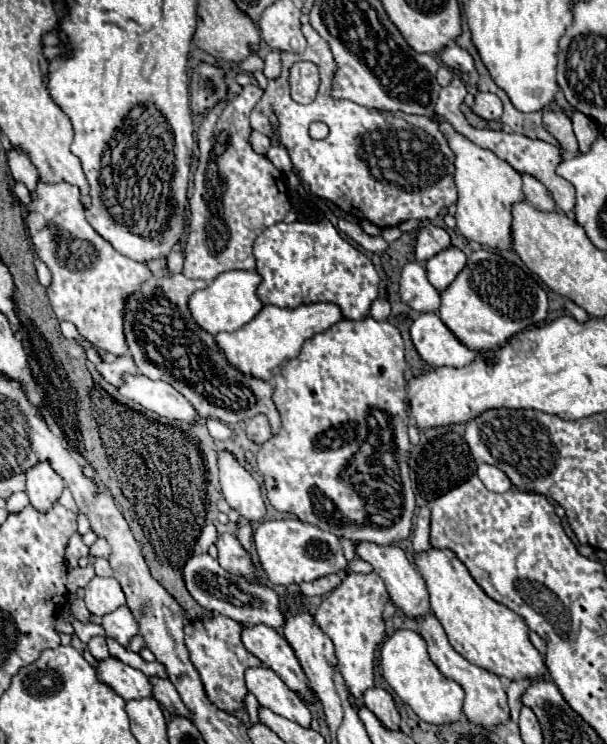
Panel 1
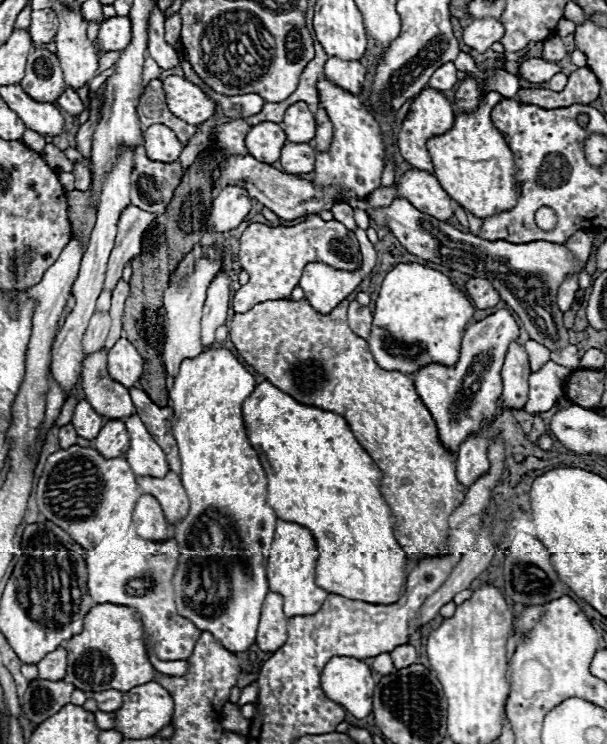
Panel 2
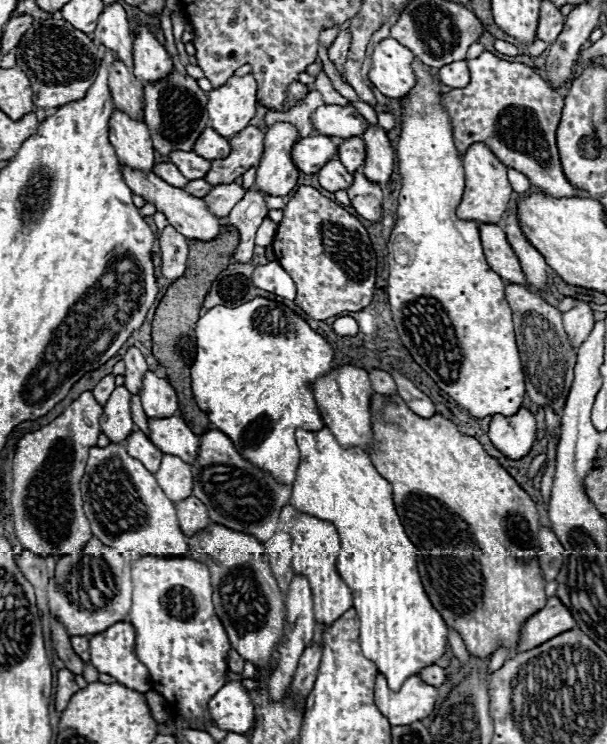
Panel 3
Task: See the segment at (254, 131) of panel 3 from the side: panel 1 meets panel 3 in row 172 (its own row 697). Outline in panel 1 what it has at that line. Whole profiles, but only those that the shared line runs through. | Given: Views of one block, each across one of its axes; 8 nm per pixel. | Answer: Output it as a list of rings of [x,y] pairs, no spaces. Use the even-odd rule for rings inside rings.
[[[214,616],[210,620],[190,620],[184,624],[186,632],[186,648],[190,654],[190,662],[200,674],[200,680],[204,684],[204,692],[208,700],[218,706],[224,712],[236,712],[244,708],[244,696],[248,692],[244,684],[244,670],[250,666],[260,666],[262,662],[250,654],[242,640],[242,624],[226,618],[226,616]]]

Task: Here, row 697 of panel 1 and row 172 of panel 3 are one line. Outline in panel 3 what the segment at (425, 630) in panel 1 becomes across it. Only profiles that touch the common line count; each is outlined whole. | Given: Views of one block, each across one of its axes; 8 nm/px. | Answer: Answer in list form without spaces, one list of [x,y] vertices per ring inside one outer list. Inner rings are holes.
[[[474,142],[462,156],[462,162],[464,162],[464,170],[466,170],[466,186],[464,186],[462,200],[456,208],[458,218],[476,220],[476,222],[484,222],[484,224],[498,224],[500,218],[504,216],[510,196],[512,196],[512,188],[506,178],[508,168],[482,142]]]

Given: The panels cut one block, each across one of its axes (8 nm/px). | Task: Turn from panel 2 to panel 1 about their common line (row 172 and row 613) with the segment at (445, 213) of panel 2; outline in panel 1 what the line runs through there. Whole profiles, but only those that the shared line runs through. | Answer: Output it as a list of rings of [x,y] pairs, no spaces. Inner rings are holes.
[[[360,542],[356,546],[356,554],[358,554],[358,558],[362,558],[362,560],[366,560],[366,562],[372,564],[374,572],[378,572],[378,576],[384,580],[392,604],[396,608],[400,608],[408,618],[422,620],[424,616],[430,614],[430,596],[428,596],[426,582],[424,582],[422,574],[418,572],[418,568],[408,560],[408,556],[406,556],[406,552],[402,548]]]

